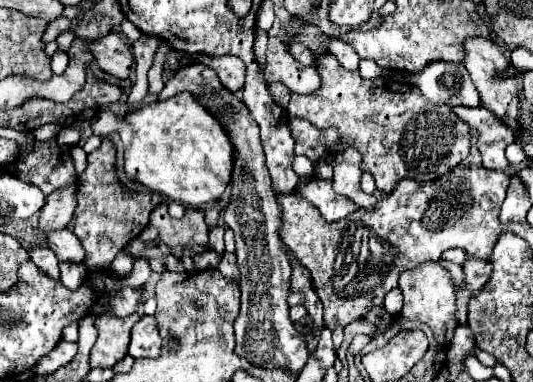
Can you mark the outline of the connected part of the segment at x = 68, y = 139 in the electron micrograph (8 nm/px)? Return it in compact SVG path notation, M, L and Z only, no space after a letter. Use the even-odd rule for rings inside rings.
M62 128L58 132L56 140L58 140L58 144L70 144L70 146L74 146L80 140L80 130L78 128Z

